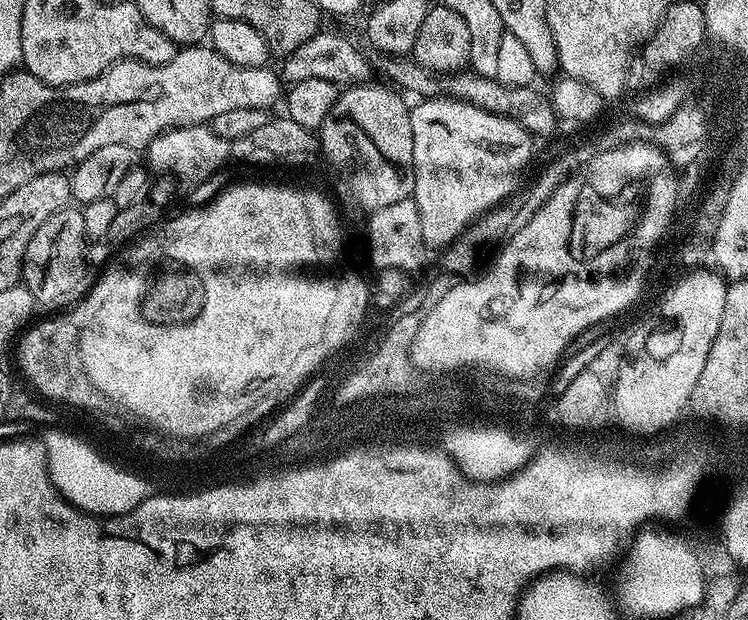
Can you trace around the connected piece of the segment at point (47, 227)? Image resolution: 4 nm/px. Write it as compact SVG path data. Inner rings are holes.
M69 206L59 208L50 218L46 218L46 222L38 226L34 238L30 238L24 247L22 284L30 290L41 309L70 309L89 291L88 276L84 273L84 244L86 237L80 208Z

